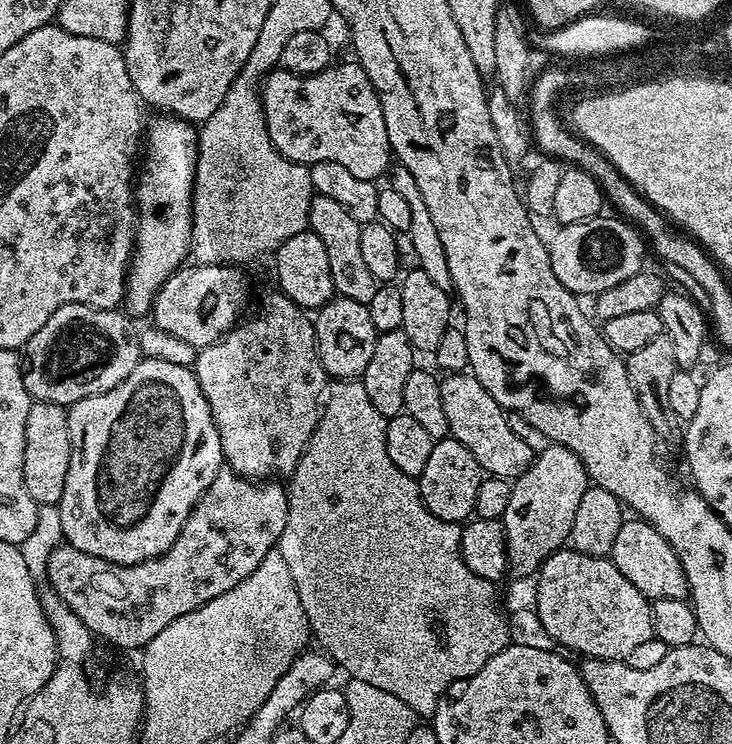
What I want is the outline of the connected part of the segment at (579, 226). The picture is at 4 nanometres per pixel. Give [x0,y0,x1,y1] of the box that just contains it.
[547,215,646,297]

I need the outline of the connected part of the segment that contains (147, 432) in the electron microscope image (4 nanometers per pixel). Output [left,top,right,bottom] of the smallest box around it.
[59,358,225,564]

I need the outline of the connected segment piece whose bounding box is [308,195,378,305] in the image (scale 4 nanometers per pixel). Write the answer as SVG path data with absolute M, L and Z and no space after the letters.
M313 195L308 215L308 228L314 234L318 234L318 238L322 238L326 246L326 255L330 257L330 278L334 278L336 295L354 298L354 302L368 305L370 298L374 298L374 290L378 287L378 282L374 274L370 274L366 261L362 259L360 225L354 218L350 218L350 210L334 202L334 198Z

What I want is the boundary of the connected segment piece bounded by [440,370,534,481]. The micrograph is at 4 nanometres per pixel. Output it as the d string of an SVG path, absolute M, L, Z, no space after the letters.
M471 371L447 373L440 380L440 389L450 436L470 450L484 474L513 481L530 467L534 455L531 443L510 430L509 413L490 398L490 390Z

